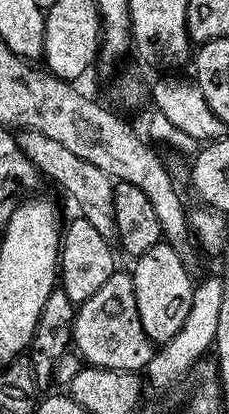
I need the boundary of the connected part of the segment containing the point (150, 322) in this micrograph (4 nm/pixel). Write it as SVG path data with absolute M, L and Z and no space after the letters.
M165 240L158 242L148 252L137 255L134 262L134 306L136 316L144 328L147 339L155 344L172 340L184 320L188 320L188 310L192 308L192 296L196 285L190 279L191 272L180 256Z

